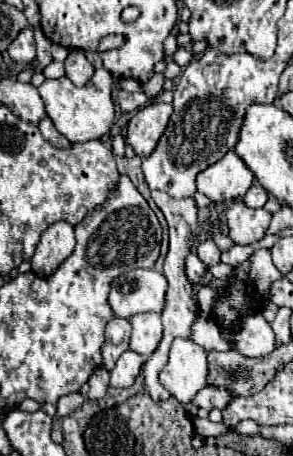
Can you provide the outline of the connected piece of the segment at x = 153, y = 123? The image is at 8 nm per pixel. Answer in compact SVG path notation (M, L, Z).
M150 103L138 109L128 123L128 143L134 147L136 155L148 157L162 137L172 115L172 103Z

